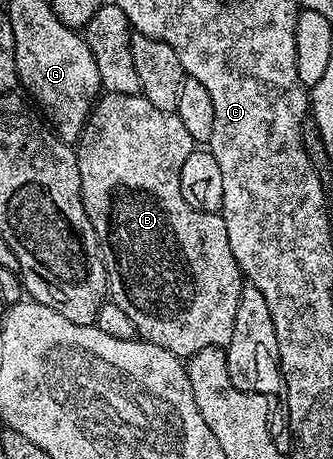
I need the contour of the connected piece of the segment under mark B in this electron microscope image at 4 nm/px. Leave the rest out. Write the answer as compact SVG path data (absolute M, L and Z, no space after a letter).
M104 93L91 107L84 130L74 147L77 156L77 172L81 176L79 195L85 204L85 212L93 224L93 232L97 236L99 250L107 266L107 293L110 301L115 302L117 308L122 308L125 316L129 316L129 320L133 320L135 333L142 341L157 344L184 360L201 352L201 348L214 346L225 348L229 344L233 336L233 320L237 317L237 300L241 300L241 288L245 284L243 271L240 270L233 256L233 248L229 248L229 232L225 232L222 213L210 214L201 212L197 208L189 208L189 204L185 204L185 196L181 196L179 179L181 164L185 164L189 152L196 149L196 146L193 136L189 136L185 124L181 124L176 114L166 114L161 112L161 108L153 108L153 104L149 104L149 100L145 100L139 94Z

